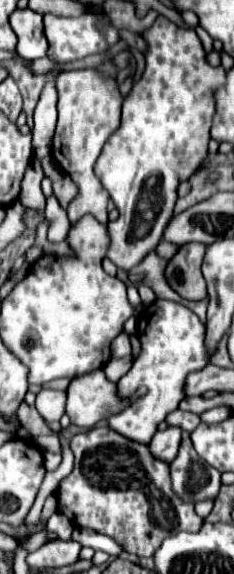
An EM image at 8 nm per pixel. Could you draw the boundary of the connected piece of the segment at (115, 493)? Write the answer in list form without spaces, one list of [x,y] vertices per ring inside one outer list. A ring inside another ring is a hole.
[[[94,427],[86,433],[74,435],[70,449],[74,453],[74,471],[58,487],[58,513],[66,515],[72,525],[90,527],[102,535],[108,535],[120,543],[124,551],[138,557],[152,557],[158,545],[174,533],[196,533],[202,527],[204,519],[194,513],[194,505],[184,503],[172,491],[168,465],[154,459],[146,445],[130,441],[108,427]]]

